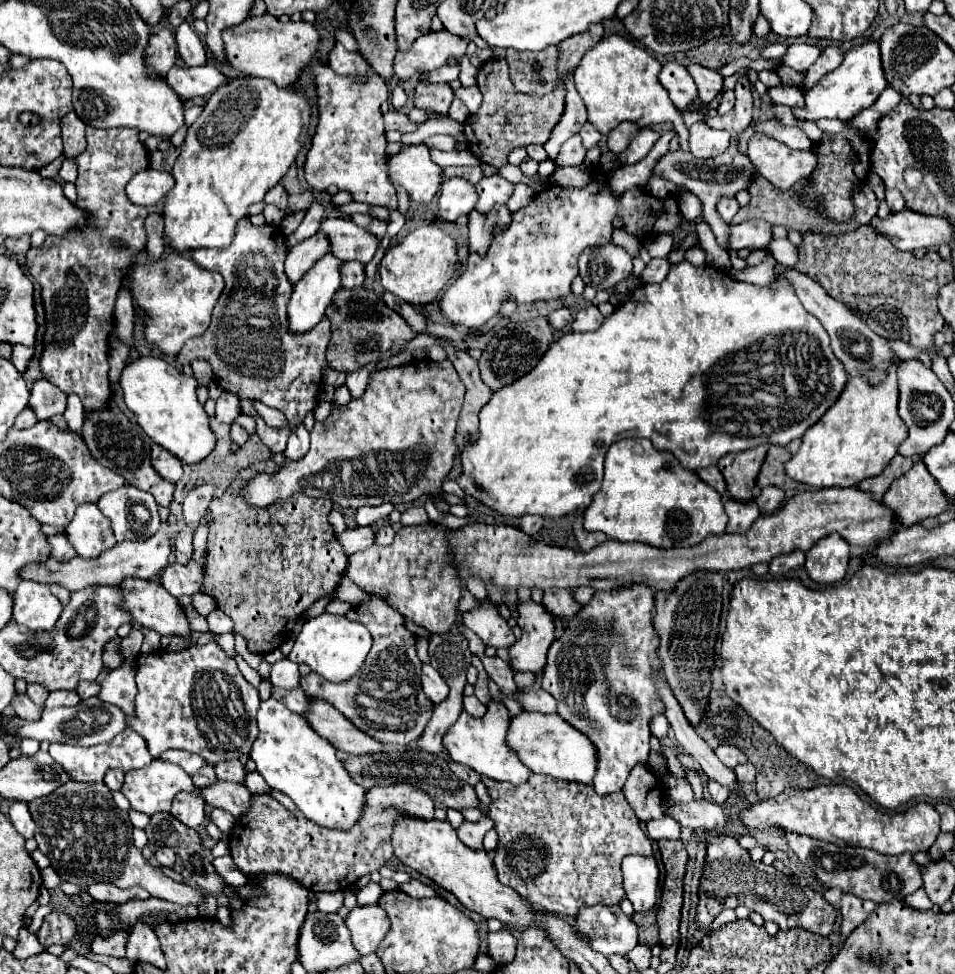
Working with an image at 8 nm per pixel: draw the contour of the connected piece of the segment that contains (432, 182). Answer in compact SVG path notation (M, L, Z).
M423 144L409 146L391 156L387 168L391 182L401 184L411 200L423 204L433 200L443 182L443 168L431 160L429 148Z

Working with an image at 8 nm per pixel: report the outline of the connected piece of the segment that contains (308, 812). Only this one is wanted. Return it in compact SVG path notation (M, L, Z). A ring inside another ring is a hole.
M269 698L267 702L261 702L261 708L257 712L257 722L259 722L259 736L253 744L251 750L251 760L257 764L259 774L265 778L265 782L287 794L295 806L315 824L325 826L325 828L351 828L365 806L365 788L357 786L351 776L345 772L345 768L341 766L341 760L337 758L337 750L321 736L315 734L315 730L309 726L309 722L301 716L301 714L293 714L285 704Z

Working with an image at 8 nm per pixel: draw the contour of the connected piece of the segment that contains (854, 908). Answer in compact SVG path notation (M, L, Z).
M843 894L841 896L841 934L839 934L839 942L845 940L845 936L849 932L853 932L865 918L867 918L867 912L863 910L863 900L853 896L853 894Z

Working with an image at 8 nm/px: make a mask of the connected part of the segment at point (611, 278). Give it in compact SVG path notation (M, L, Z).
M607 242L605 246L593 246L579 256L579 270L585 284L595 290L609 290L621 280L631 276L633 264L625 248Z

